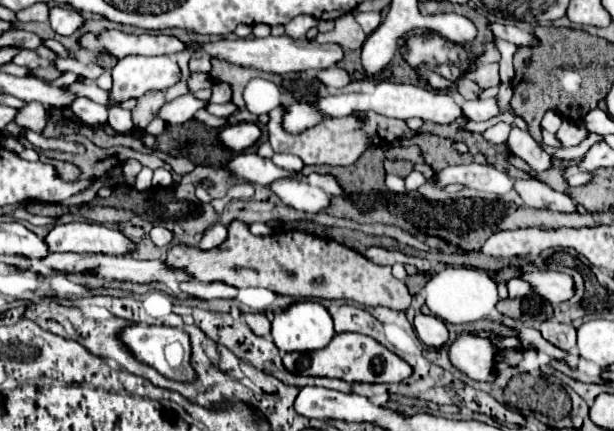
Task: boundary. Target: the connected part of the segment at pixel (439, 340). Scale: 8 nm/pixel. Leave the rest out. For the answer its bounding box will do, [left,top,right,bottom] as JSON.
[413,313,449,347]

